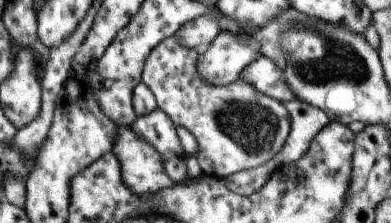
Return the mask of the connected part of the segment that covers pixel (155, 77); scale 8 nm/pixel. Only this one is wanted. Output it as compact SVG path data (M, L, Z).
M171 35L169 38L160 40L143 64L140 82L145 84L153 93L156 108L162 110L175 127L186 128L197 143L197 152L194 157L197 159L199 168L203 175L224 179L230 174L240 170L257 168L271 160L285 142L289 132L289 117L287 110L282 103L273 100L261 92L255 92L255 88L241 78L223 86L211 86L205 84L199 73L195 70L195 58L198 52L194 48L181 46L177 38Z

